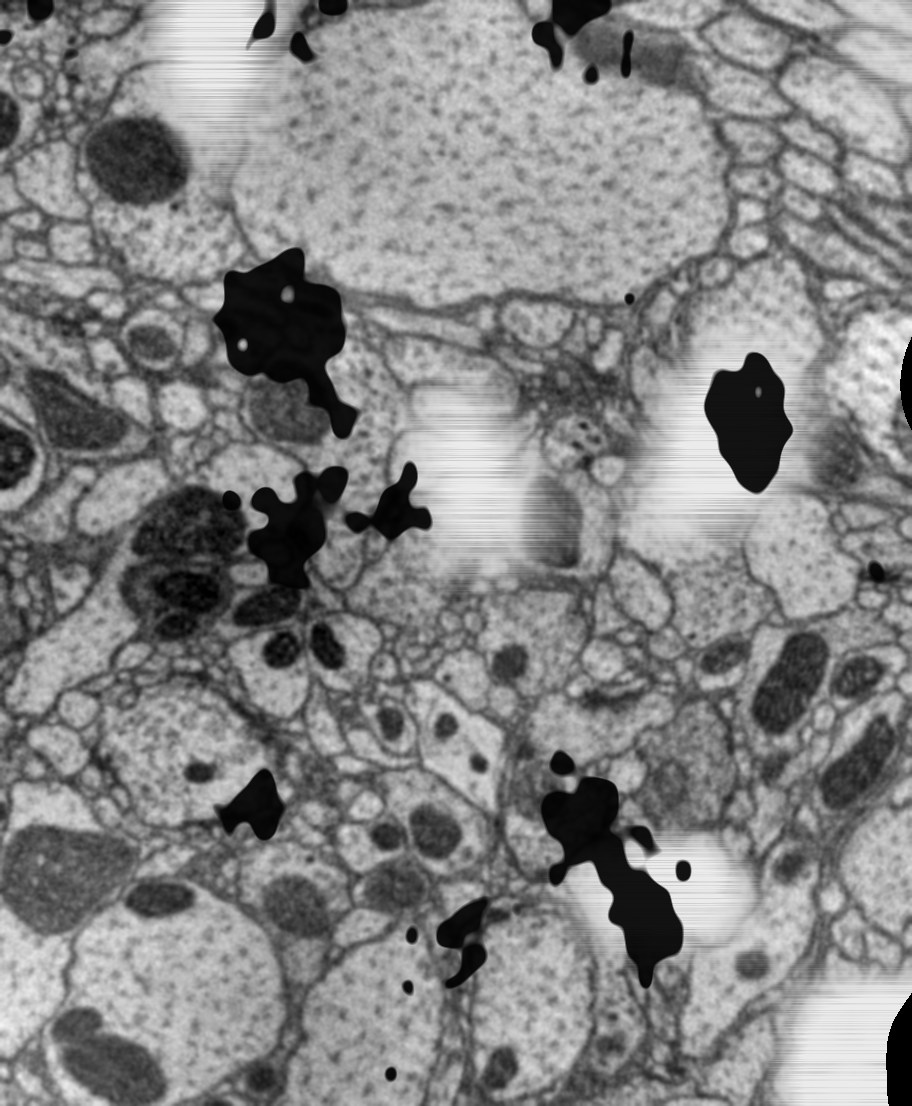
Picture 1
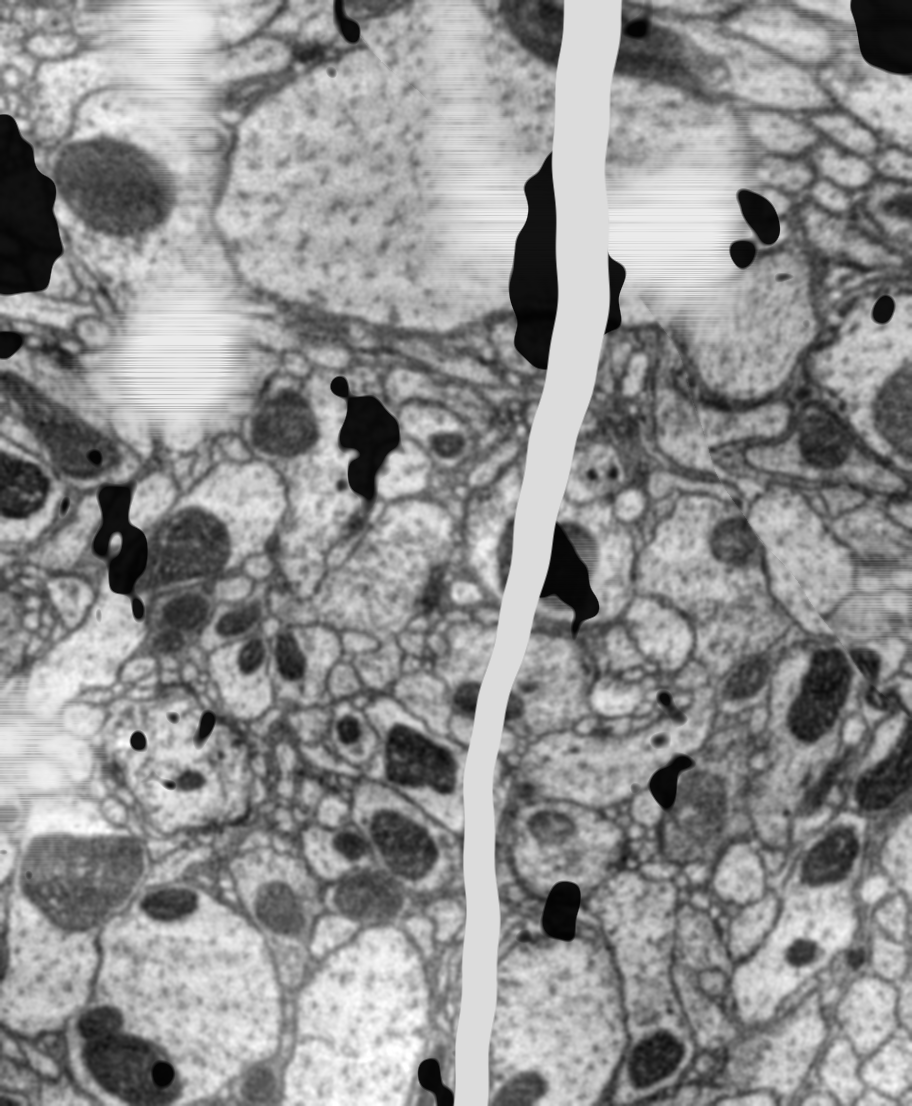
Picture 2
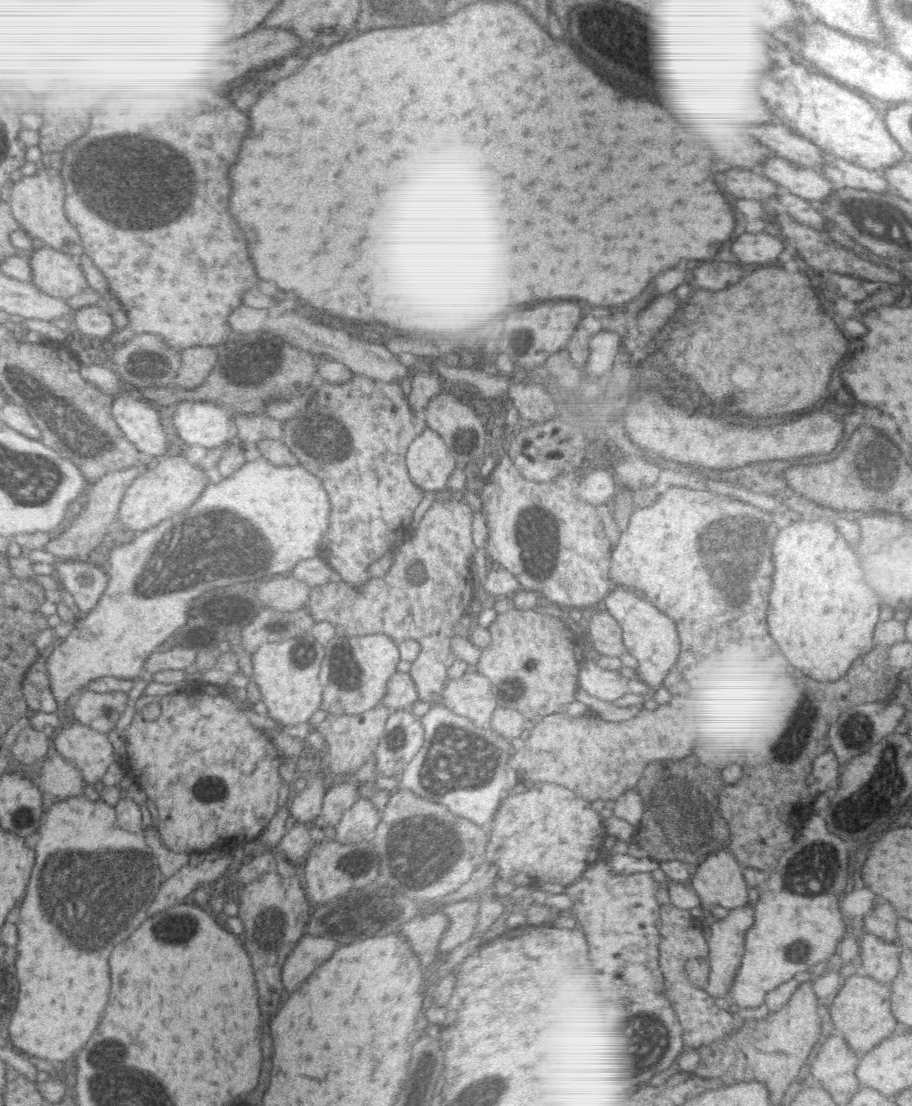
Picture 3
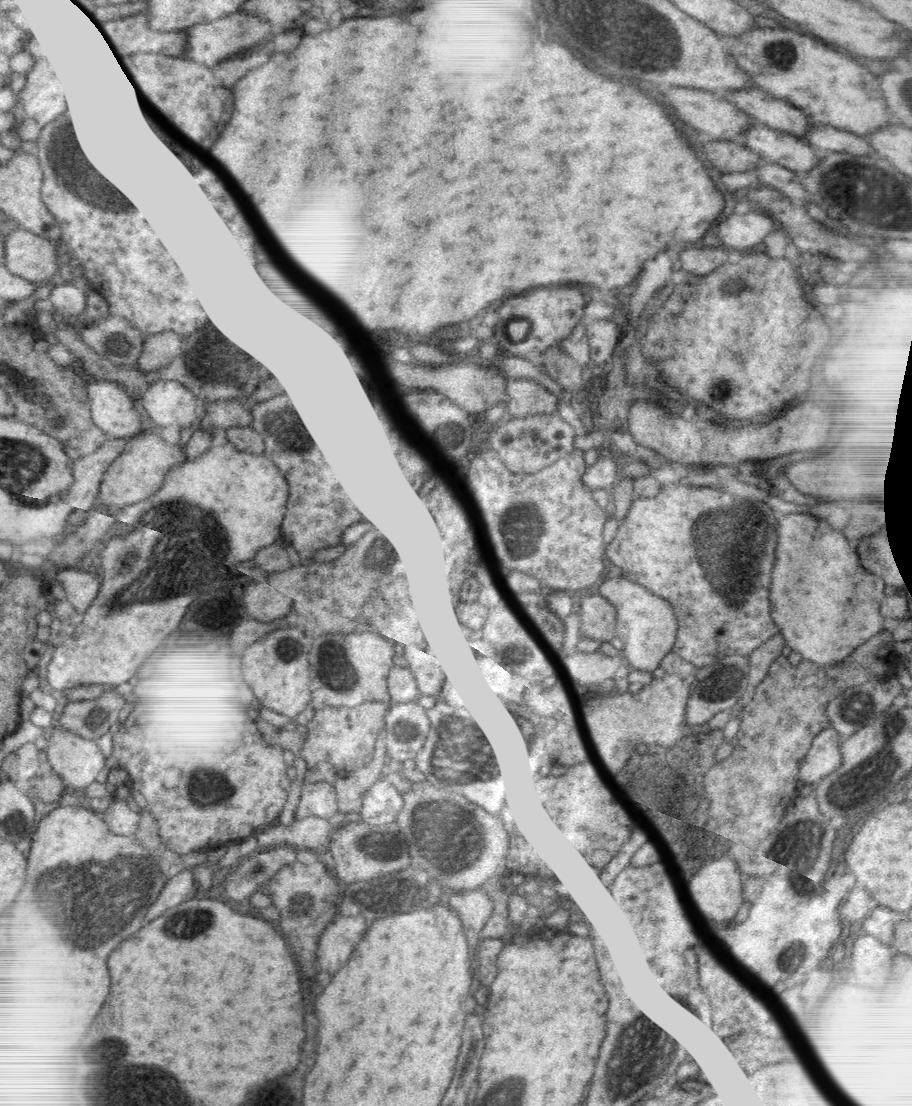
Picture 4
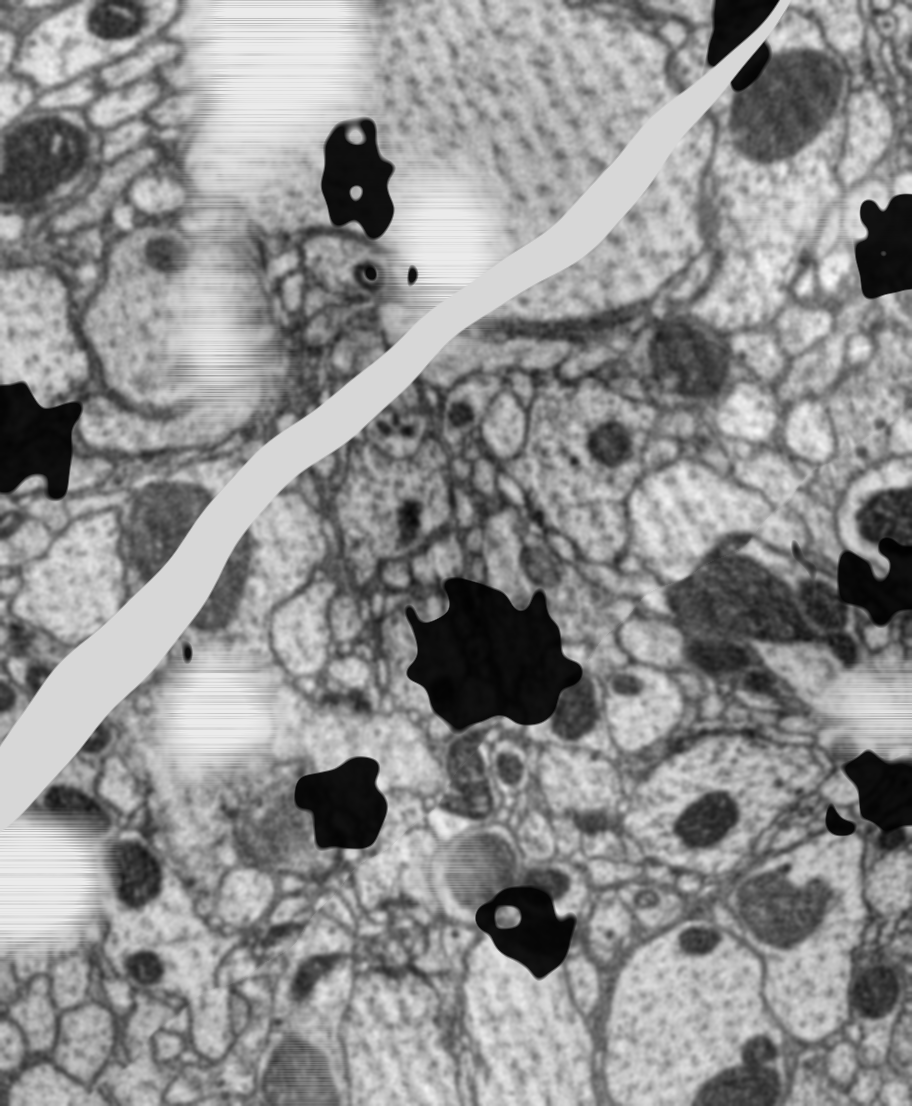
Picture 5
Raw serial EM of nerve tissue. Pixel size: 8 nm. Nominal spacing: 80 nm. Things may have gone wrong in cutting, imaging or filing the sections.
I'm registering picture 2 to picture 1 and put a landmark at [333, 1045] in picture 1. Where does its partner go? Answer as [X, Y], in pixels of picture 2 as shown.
[319, 1048]

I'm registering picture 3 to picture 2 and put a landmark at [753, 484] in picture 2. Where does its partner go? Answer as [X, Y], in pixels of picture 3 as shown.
[779, 502]

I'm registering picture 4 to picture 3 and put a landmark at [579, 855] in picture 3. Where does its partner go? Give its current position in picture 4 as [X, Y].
[613, 836]

